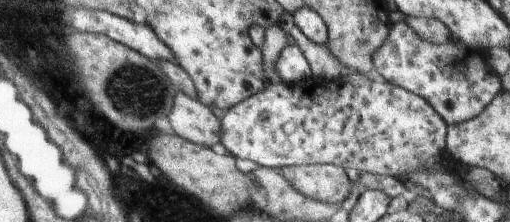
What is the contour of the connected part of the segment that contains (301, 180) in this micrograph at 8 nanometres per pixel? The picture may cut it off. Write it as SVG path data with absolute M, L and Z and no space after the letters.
M317 164L280 170L296 190L326 204L341 205L351 193L352 182L341 166Z

